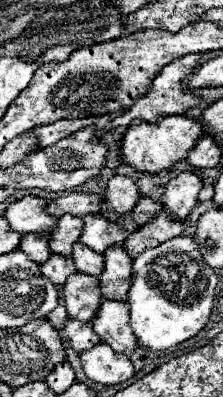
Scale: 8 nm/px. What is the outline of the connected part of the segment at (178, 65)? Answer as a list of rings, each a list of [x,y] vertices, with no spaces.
[[[188,54],[188,56],[180,56],[176,60],[172,60],[172,64],[164,66],[158,76],[152,80],[152,86],[148,88],[148,92],[140,98],[136,98],[134,106],[130,106],[122,116],[118,116],[120,124],[128,126],[132,120],[144,120],[144,122],[154,122],[156,116],[168,116],[168,114],[184,114],[188,108],[196,106],[200,100],[186,90],[186,78],[190,76],[190,72],[198,66],[198,60],[200,60],[200,54]]]

